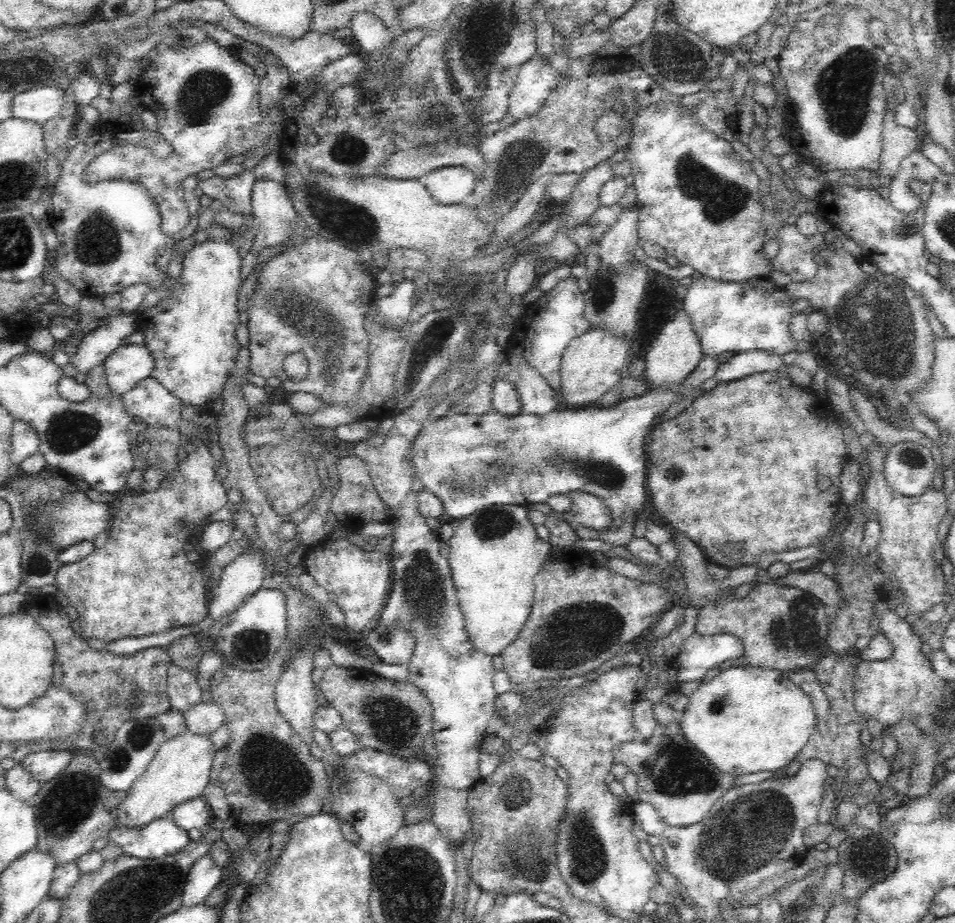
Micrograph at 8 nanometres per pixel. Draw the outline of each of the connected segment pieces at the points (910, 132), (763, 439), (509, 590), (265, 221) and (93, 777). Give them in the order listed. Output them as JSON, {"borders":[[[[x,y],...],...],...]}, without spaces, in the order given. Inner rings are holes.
{"borders":[[[[887,108],[882,126],[882,146],[878,173],[892,178],[898,172],[900,162],[921,144],[921,128],[898,126],[895,113],[899,110]]],[[[784,371],[757,372],[740,380],[718,383],[713,390],[704,391],[702,396],[698,396],[688,408],[682,408],[682,410],[684,410],[682,414],[660,422],[648,434],[645,444],[648,485],[646,489],[650,493],[656,512],[668,520],[670,526],[676,528],[678,533],[685,534],[692,542],[695,542],[710,564],[716,563],[731,570],[734,566],[756,564],[758,559],[765,554],[819,545],[823,539],[829,538],[830,524],[838,512],[838,507],[842,504],[840,493],[838,493],[840,474],[851,456],[848,454],[848,445],[844,440],[838,416],[827,399],[817,396],[810,386],[796,385]],[[818,474],[824,474],[832,481],[832,485],[827,490],[818,490],[816,486]]],[[[501,505],[479,509],[472,516],[460,520],[458,528],[450,538],[449,565],[456,587],[458,606],[464,615],[464,629],[477,651],[500,655],[517,639],[532,612],[535,591],[535,576],[540,572],[546,556],[554,548],[549,542],[540,541],[535,525],[528,519],[529,507]]],[[[257,180],[254,183],[251,197],[252,214],[258,226],[256,228],[256,238],[254,238],[254,248],[241,260],[241,287],[255,270],[259,251],[266,247],[283,245],[284,243],[290,245],[291,238],[299,232],[295,230],[295,222],[298,220],[299,214],[293,207],[293,200],[288,197],[285,183],[274,180]]],[[[77,755],[53,780],[41,784],[36,796],[27,801],[36,815],[38,833],[36,849],[50,853],[57,866],[75,863],[80,856],[92,850],[92,844],[96,839],[102,838],[116,828],[118,806],[127,796],[126,791],[114,792],[100,784],[100,766],[97,757]]]]}

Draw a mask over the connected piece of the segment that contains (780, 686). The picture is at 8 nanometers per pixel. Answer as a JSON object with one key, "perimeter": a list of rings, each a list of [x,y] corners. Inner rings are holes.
{"perimeter":[[[750,665],[730,667],[720,671],[712,680],[702,683],[689,696],[688,706],[681,718],[682,734],[699,752],[712,760],[724,774],[752,774],[764,770],[780,770],[795,760],[807,744],[817,717],[810,697],[787,674],[778,670]]]}

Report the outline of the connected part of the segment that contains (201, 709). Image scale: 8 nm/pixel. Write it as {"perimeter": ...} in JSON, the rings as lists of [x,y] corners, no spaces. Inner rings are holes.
{"perimeter":[[[200,701],[183,713],[187,731],[201,736],[210,736],[220,726],[225,725],[225,713],[212,701]]]}

